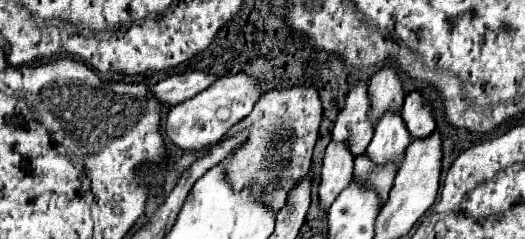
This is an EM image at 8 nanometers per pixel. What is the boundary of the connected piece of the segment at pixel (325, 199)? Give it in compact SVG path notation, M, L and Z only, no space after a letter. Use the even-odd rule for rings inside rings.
M332 141L326 147L324 155L324 167L322 167L322 181L320 181L320 205L322 209L330 209L336 195L348 185L348 179L352 179L354 171L354 155L350 151L350 145L344 141Z

